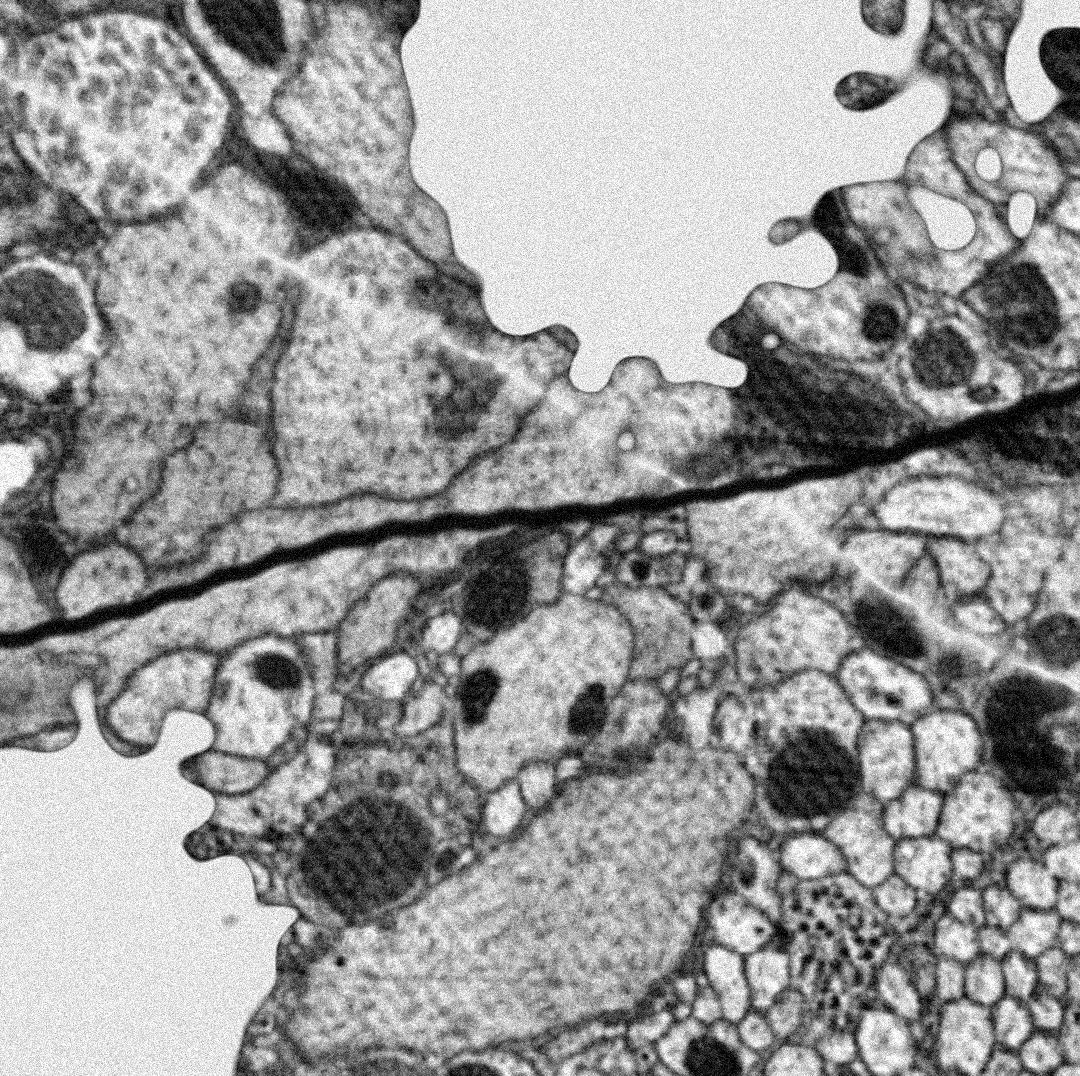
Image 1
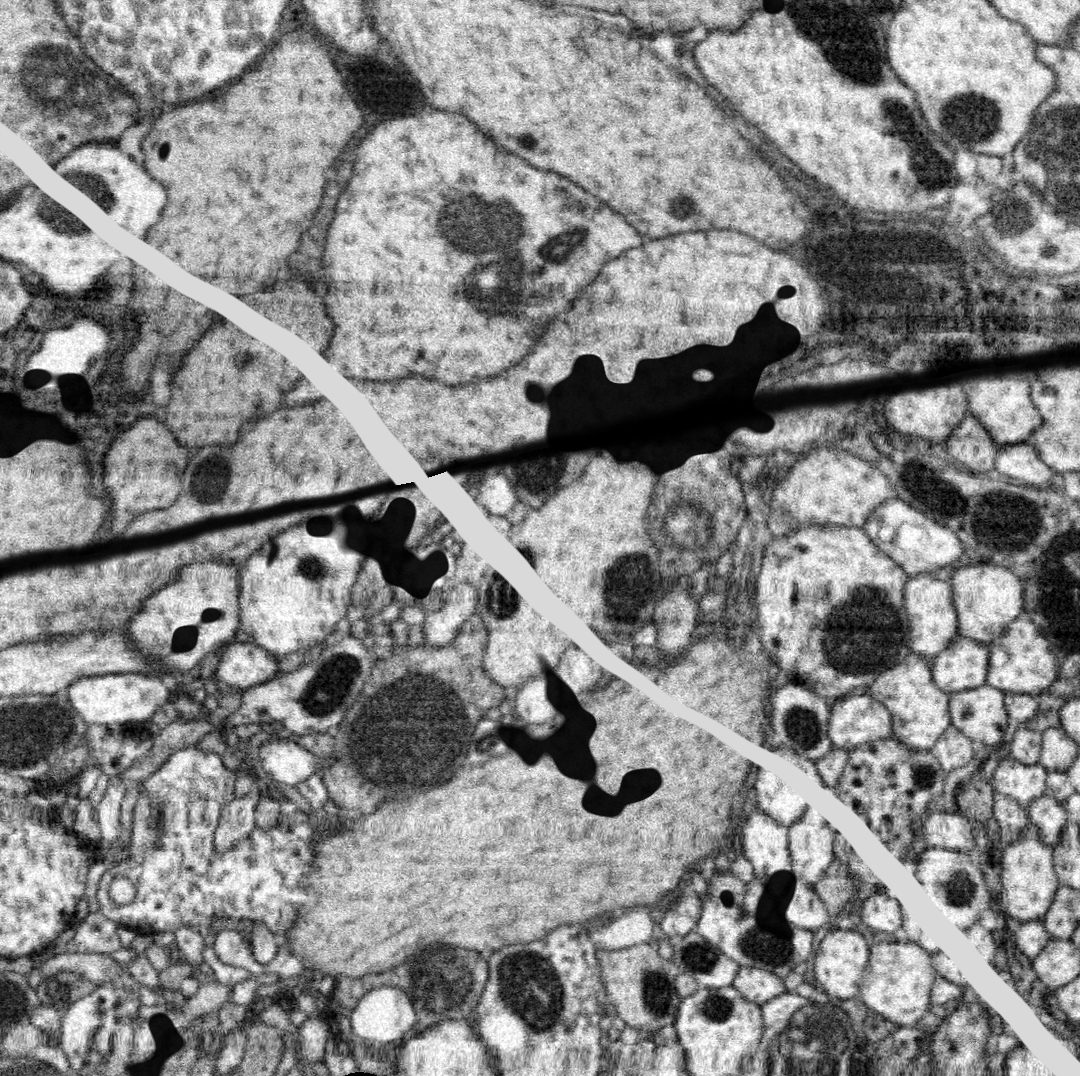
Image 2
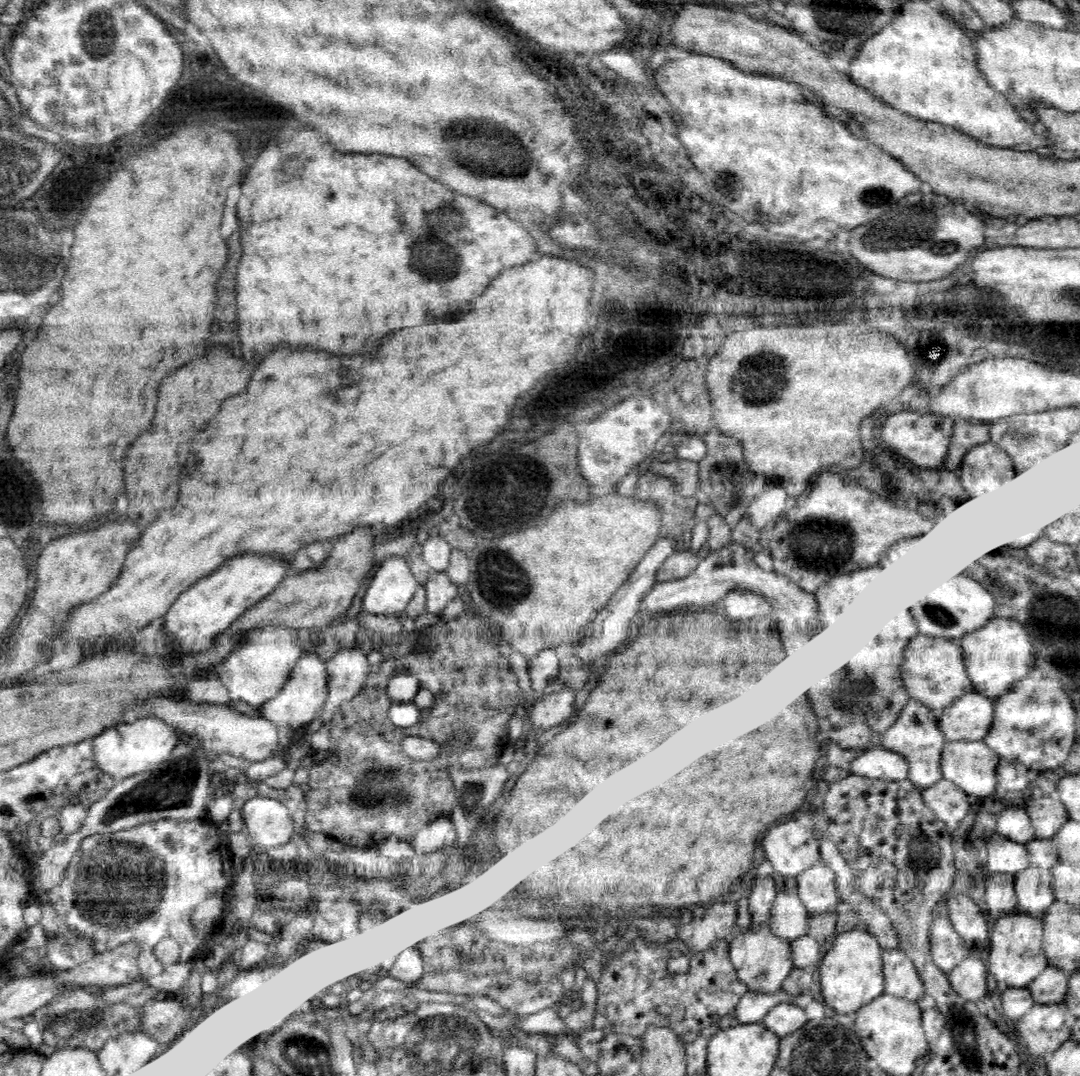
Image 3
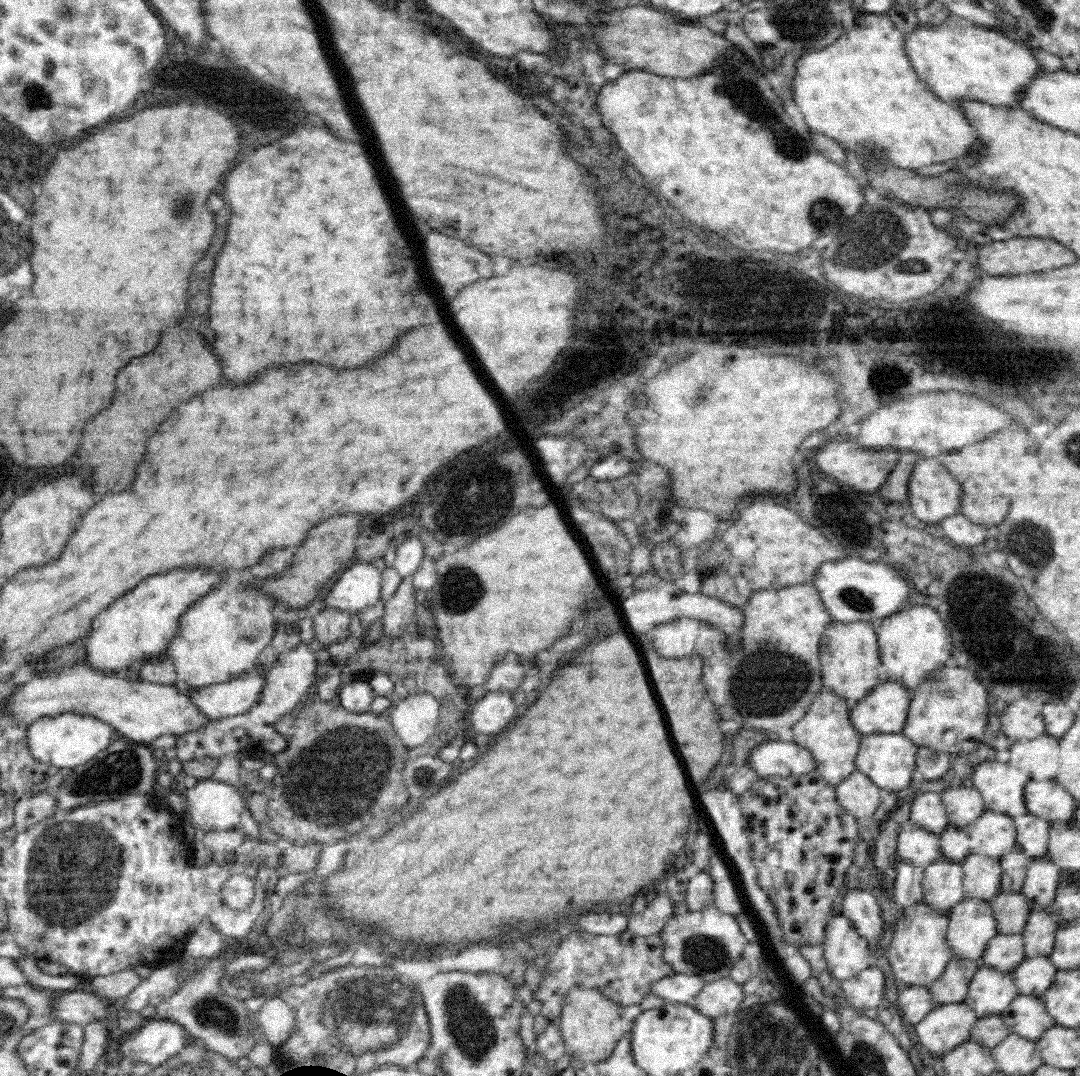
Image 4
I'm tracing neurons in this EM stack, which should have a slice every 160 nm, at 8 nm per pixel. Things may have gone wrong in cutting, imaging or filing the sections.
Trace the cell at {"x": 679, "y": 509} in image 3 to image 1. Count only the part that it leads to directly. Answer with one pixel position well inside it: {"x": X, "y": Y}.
{"x": 663, "y": 629}

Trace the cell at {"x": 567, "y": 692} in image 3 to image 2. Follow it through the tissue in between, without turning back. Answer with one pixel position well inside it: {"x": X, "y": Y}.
{"x": 537, "y": 702}

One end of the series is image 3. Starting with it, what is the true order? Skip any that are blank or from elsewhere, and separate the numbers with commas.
3, 4, 1, 2

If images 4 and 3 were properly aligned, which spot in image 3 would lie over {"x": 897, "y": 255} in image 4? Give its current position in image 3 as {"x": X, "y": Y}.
{"x": 940, "y": 238}

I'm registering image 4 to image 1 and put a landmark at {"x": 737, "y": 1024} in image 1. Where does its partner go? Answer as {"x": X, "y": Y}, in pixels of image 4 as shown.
{"x": 731, "y": 919}

